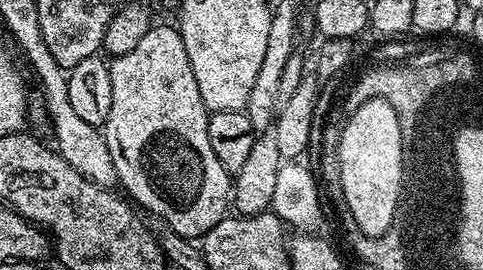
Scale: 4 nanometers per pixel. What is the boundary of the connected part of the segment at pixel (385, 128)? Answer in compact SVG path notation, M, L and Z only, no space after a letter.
M371 99L359 104L356 111L347 116L344 126L339 131L338 158L341 169L342 189L345 191L348 215L353 219L355 230L377 238L384 235L397 221L396 210L401 201L401 188L404 185L402 134L398 125L398 116L394 103L385 99Z

